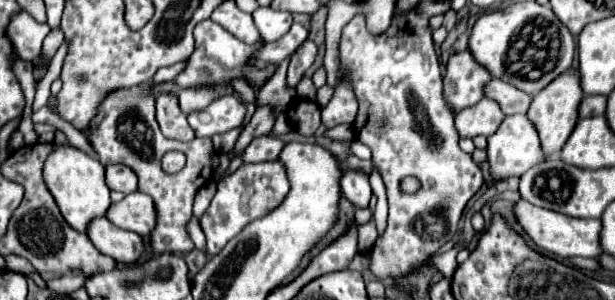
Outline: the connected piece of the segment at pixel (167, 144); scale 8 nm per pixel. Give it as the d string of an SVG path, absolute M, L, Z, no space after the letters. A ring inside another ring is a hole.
M150 82L128 88L128 90L116 90L112 92L98 110L98 116L92 120L90 128L90 142L98 154L98 160L108 164L126 164L130 166L138 176L138 190L152 196L156 210L158 210L158 224L150 236L150 244L154 252L192 252L194 242L186 230L190 218L192 218L192 204L196 192L212 180L214 168L212 168L212 156L214 146L210 138L194 138L194 142L176 142L168 140L154 118L154 96ZM104 122L104 128L98 128ZM168 150L182 150L186 154L186 166L176 172L168 174L162 170L162 156Z

